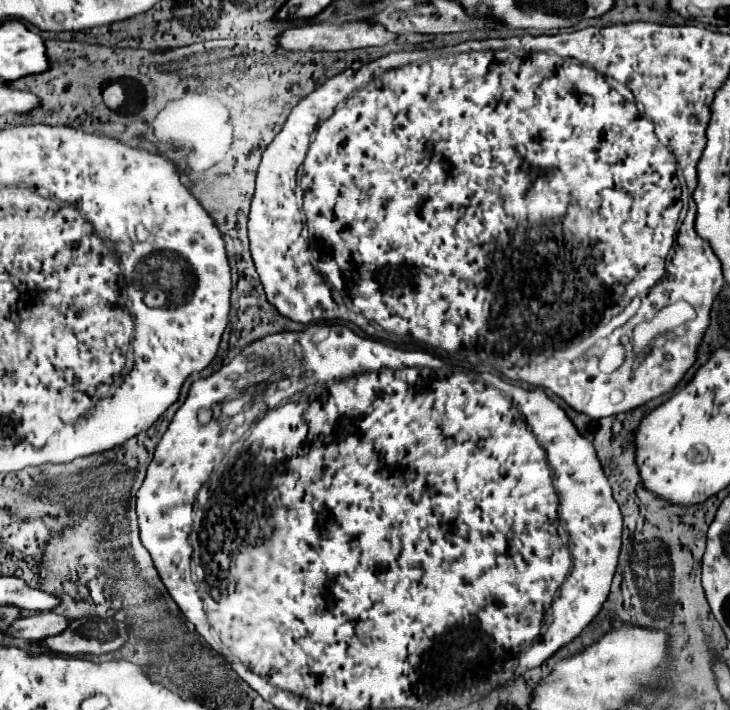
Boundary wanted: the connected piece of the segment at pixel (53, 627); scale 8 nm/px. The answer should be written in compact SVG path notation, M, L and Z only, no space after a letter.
M36 612L32 616L14 620L6 628L6 634L22 640L40 640L64 632L66 626L68 626L68 618L64 616L58 616L54 612Z

